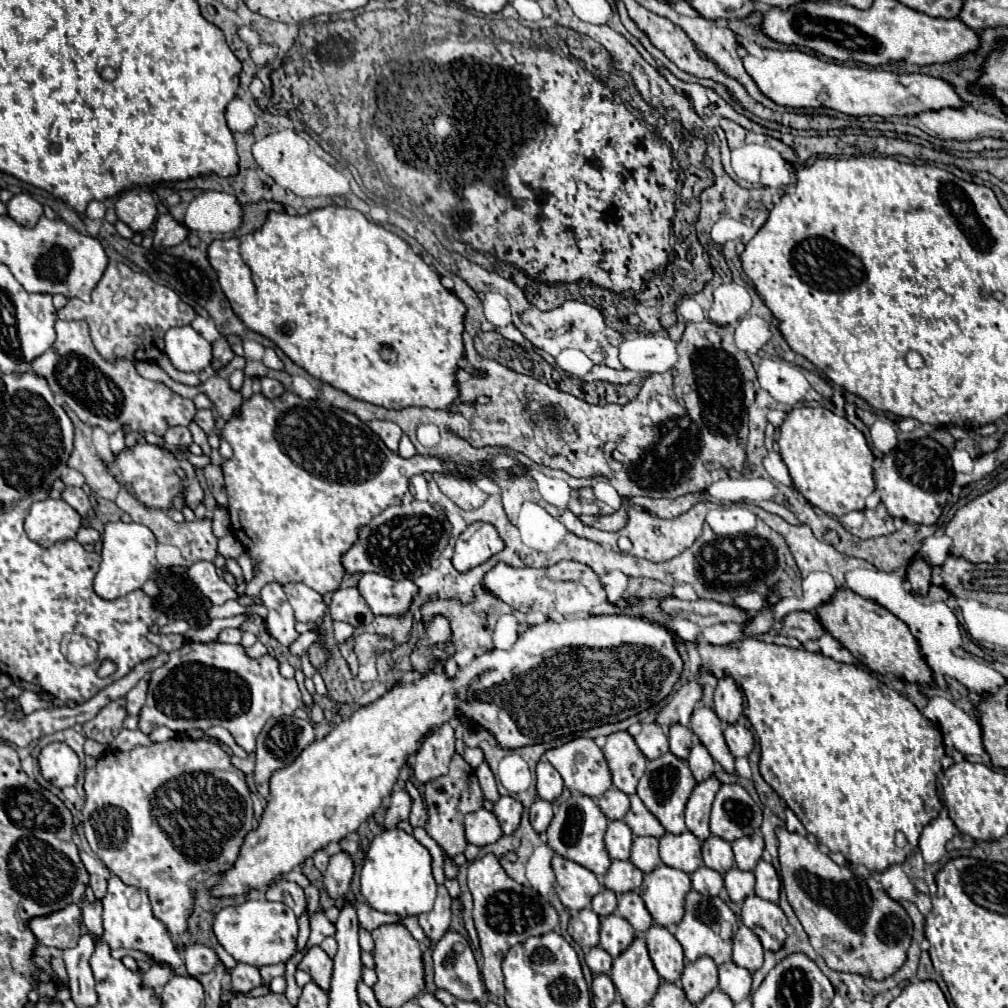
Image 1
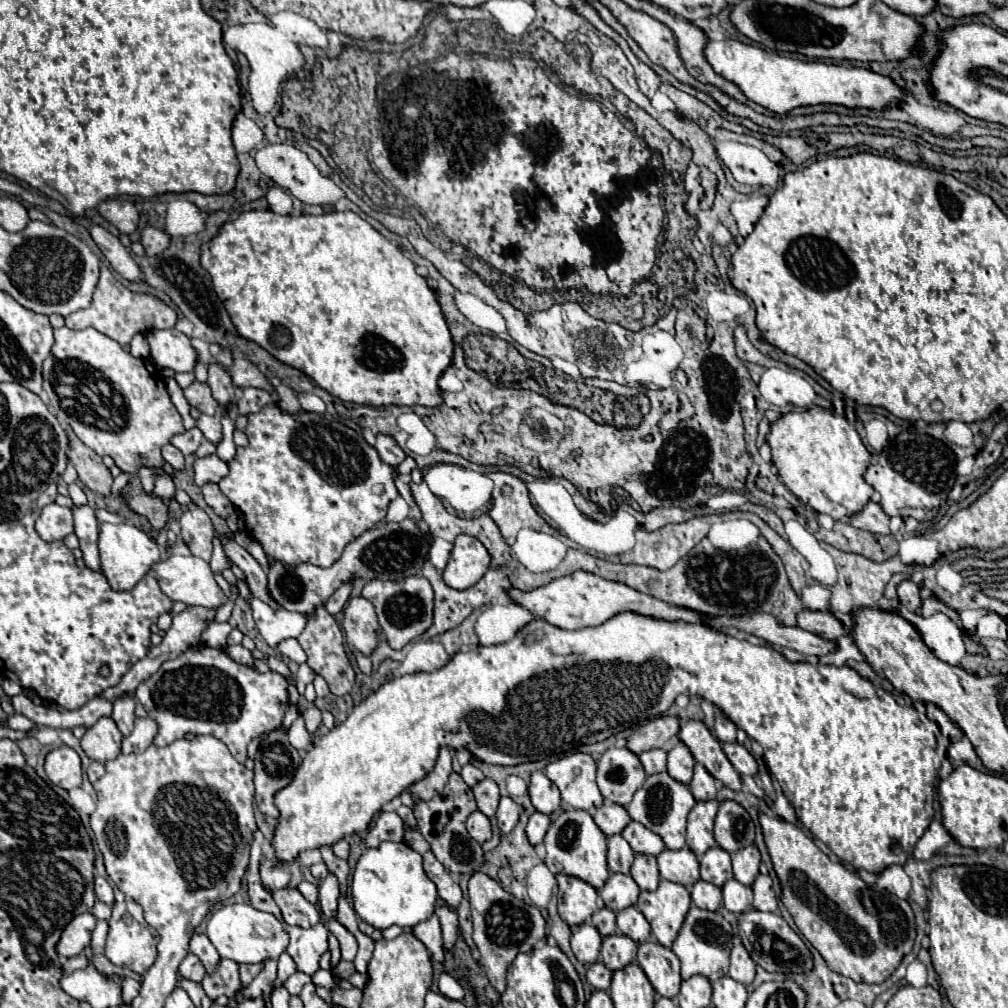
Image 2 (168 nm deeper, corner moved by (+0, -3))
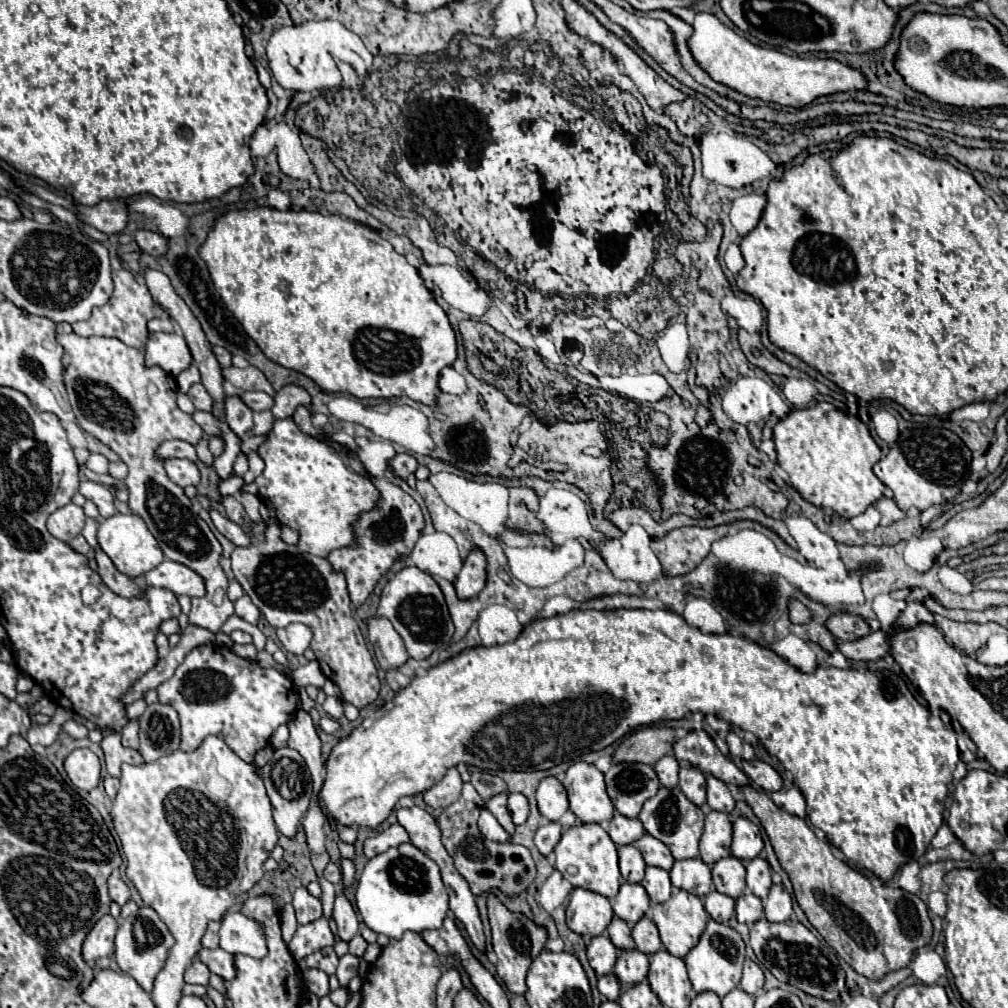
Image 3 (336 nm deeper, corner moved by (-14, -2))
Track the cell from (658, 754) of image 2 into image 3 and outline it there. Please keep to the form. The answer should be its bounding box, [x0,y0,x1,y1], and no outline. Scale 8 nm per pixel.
[654,756,680,788]

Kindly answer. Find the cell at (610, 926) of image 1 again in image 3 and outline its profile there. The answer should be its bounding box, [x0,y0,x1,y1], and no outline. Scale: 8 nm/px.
[614,950,648,986]

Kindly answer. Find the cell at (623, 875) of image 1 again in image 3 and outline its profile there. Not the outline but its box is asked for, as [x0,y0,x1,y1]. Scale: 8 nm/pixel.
[610,882,650,924]

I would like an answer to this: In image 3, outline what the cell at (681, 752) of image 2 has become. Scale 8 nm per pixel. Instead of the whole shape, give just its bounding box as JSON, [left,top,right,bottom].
[680,766,706,808]

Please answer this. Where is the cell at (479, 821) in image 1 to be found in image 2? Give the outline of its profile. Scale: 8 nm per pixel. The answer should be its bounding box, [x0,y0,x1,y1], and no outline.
[466,811,492,843]

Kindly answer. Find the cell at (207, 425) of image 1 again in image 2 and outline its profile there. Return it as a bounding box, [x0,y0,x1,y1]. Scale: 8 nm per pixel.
[170,427,204,455]

